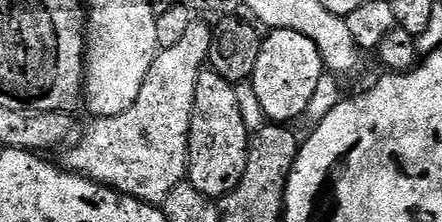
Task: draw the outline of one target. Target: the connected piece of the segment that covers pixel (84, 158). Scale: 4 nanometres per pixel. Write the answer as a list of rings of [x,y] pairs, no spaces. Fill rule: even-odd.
[[[191,22],[188,30],[180,38],[180,42],[176,42],[176,46],[163,48],[155,55],[152,66],[144,78],[144,86],[140,86],[140,98],[132,102],[132,107],[124,110],[124,114],[103,116],[90,122],[94,124],[87,126],[86,133],[82,137],[79,135],[61,153],[63,154],[62,160],[60,159],[61,167],[65,171],[87,176],[98,184],[115,188],[125,196],[131,196],[145,204],[161,206],[171,190],[187,179],[186,150],[190,137],[190,119],[194,113],[196,78],[200,78],[204,65],[210,59],[211,46],[211,25]]]

